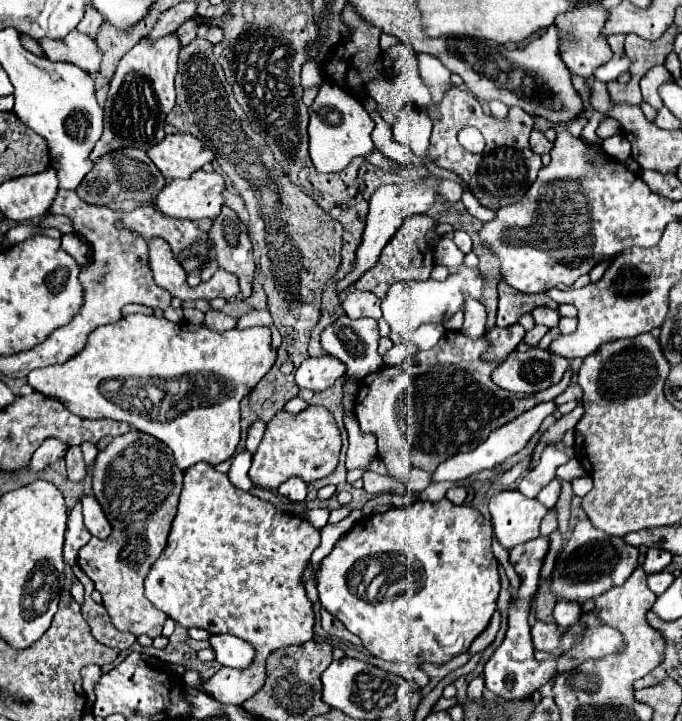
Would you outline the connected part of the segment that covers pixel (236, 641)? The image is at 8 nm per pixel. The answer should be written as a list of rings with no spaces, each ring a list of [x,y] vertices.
[[[212,635],[210,645],[216,651],[216,661],[224,667],[246,669],[256,659],[256,649],[236,635]]]

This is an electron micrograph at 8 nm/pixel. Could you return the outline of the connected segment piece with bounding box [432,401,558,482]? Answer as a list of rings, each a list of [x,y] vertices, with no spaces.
[[[554,401],[538,403],[538,405],[536,405],[536,407],[532,407],[530,411],[522,413],[520,417],[516,417],[512,423],[506,423],[506,425],[502,425],[500,429],[492,431],[492,433],[490,433],[490,437],[488,437],[484,443],[480,443],[476,449],[466,451],[466,453],[458,453],[458,455],[454,455],[454,457],[448,457],[446,461],[440,463],[437,467],[433,474],[432,482],[455,482],[461,479],[468,479],[470,475],[476,475],[476,473],[480,473],[480,471],[484,471],[484,469],[496,467],[496,465],[498,465],[498,463],[502,463],[506,457],[510,457],[510,455],[518,453],[518,451],[520,451],[520,449],[528,443],[528,439],[530,439],[530,437],[538,431],[538,427],[540,427],[542,419],[544,419],[544,417],[548,417],[548,415],[552,415],[556,409],[558,409],[558,405],[556,405]]]

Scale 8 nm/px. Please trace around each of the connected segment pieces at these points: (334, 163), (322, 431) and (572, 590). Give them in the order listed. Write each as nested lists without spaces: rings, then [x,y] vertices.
[[[324,83],[320,87],[320,93],[316,101],[310,107],[310,159],[318,173],[334,173],[348,167],[348,163],[354,157],[364,157],[372,149],[372,129],[374,121],[364,111],[362,103],[356,101],[348,91],[342,91],[342,87],[334,87],[334,83]]]
[[[310,405],[308,409],[296,415],[288,411],[278,411],[274,419],[268,423],[266,435],[258,445],[258,451],[254,453],[254,461],[248,471],[250,481],[256,487],[264,489],[276,489],[280,483],[294,475],[306,479],[306,483],[312,483],[316,479],[330,475],[336,469],[340,447],[342,447],[340,429],[336,425],[334,415],[326,411],[326,407]]]
[[[580,519],[574,531],[570,533],[568,541],[564,543],[560,555],[556,557],[554,571],[550,577],[550,591],[556,595],[558,601],[564,599],[584,603],[614,585],[622,585],[636,567],[638,549],[634,545],[628,545],[622,537],[612,537],[604,531],[598,531],[590,523],[590,519]]]

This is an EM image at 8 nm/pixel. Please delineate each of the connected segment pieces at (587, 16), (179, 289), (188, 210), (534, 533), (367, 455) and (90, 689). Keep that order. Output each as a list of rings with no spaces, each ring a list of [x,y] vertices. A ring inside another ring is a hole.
[[[580,3],[582,7],[572,11],[572,13],[566,13],[566,15],[558,15],[558,19],[554,21],[558,25],[558,31],[574,31],[574,37],[576,41],[570,43],[570,47],[566,47],[566,51],[562,51],[562,61],[566,63],[568,71],[572,75],[580,75],[584,79],[592,79],[594,77],[594,71],[604,65],[606,61],[610,61],[612,57],[612,49],[610,45],[606,43],[606,39],[600,35],[600,29],[602,29],[602,19],[606,19],[606,9],[596,5],[596,3]]]
[[[154,239],[150,245],[150,259],[154,281],[162,289],[168,289],[172,295],[184,299],[184,269],[164,239]]]
[[[196,171],[190,179],[170,181],[154,199],[154,207],[172,219],[214,219],[224,203],[224,179],[218,173]]]
[[[516,489],[500,491],[490,499],[494,533],[506,549],[536,539],[540,535],[540,521],[548,511],[538,499],[528,499]]]
[[[346,395],[346,431],[348,431],[348,455],[346,455],[346,467],[348,469],[362,469],[366,471],[370,461],[376,457],[376,437],[370,433],[364,433],[356,419],[352,419],[354,399]]]
[[[86,665],[82,669],[82,679],[84,679],[84,695],[87,705],[92,705],[95,701],[95,685],[100,679],[100,667],[98,665]]]

